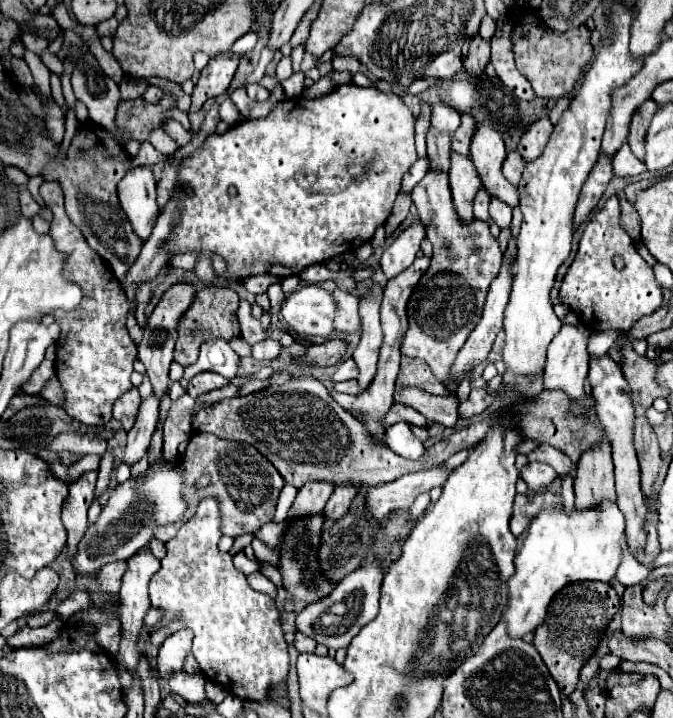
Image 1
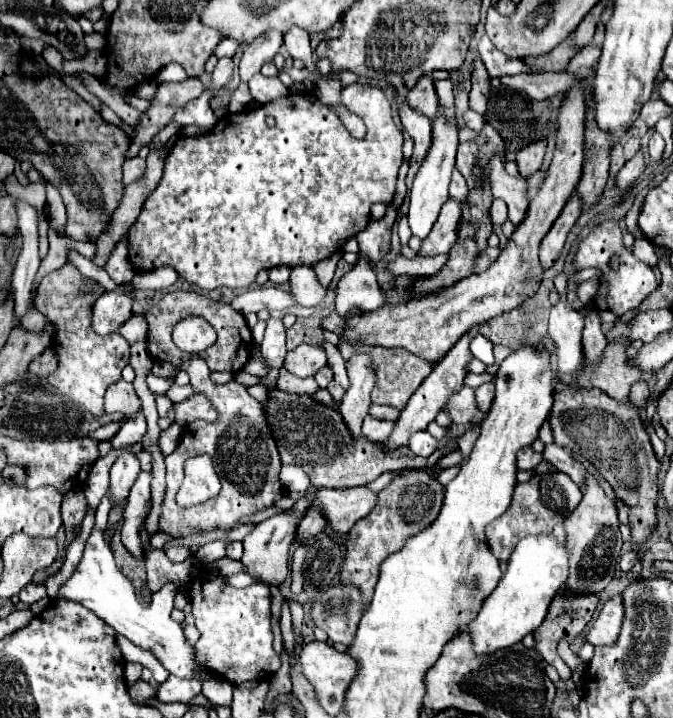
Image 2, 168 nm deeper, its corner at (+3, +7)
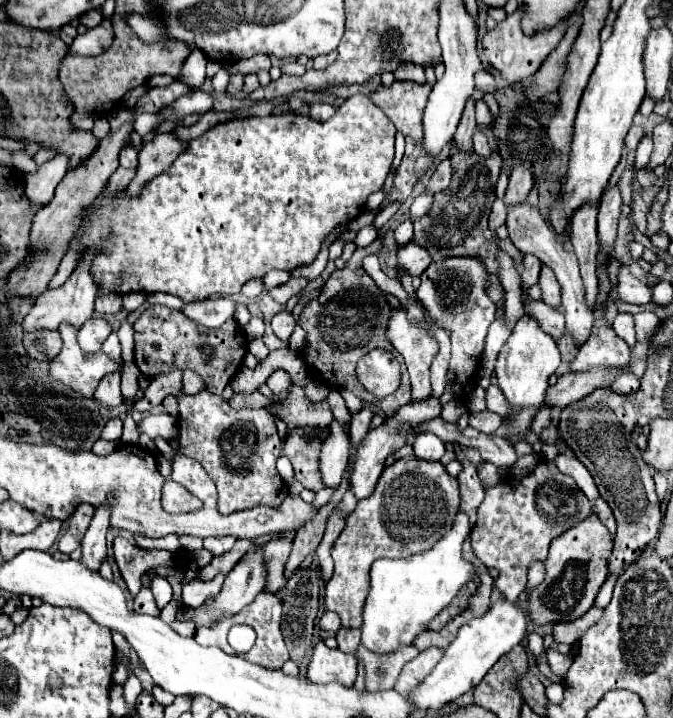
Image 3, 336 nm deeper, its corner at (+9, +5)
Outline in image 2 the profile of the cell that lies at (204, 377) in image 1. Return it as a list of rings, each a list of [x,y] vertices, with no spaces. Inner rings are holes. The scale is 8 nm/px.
[[[193,356],[185,362],[185,370],[191,376],[191,386],[195,392],[201,392],[213,400],[219,416],[215,422],[191,422],[185,426],[185,432],[179,440],[175,452],[165,456],[167,464],[167,488],[161,504],[159,516],[159,532],[171,534],[175,540],[209,534],[209,532],[229,532],[241,526],[241,520],[247,516],[257,514],[261,508],[269,508],[277,498],[283,496],[283,486],[279,482],[281,460],[275,446],[275,440],[269,436],[269,426],[263,418],[263,406],[251,398],[243,384],[231,380],[227,384],[217,384],[211,380],[211,370],[207,362],[199,356]],[[207,454],[215,462],[215,470],[221,478],[221,492],[201,502],[193,508],[179,508],[175,502],[175,494],[183,480],[183,466],[189,458]]]

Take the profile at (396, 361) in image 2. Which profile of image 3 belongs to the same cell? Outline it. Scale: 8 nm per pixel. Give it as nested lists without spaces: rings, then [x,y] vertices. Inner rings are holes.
[[[375,240],[367,248],[357,248],[353,258],[349,262],[345,262],[345,268],[335,270],[329,276],[329,280],[321,288],[321,294],[315,300],[315,304],[305,306],[305,310],[299,316],[299,326],[305,330],[305,346],[301,350],[301,358],[315,378],[331,384],[339,392],[343,392],[343,390],[353,392],[361,400],[381,408],[391,418],[391,414],[395,414],[411,398],[411,384],[409,384],[407,370],[403,372],[399,390],[385,398],[375,398],[373,394],[367,394],[367,390],[363,390],[363,386],[359,384],[359,380],[355,376],[357,360],[361,356],[365,356],[369,350],[373,350],[373,348],[395,350],[385,336],[393,308],[389,306],[387,296],[377,288],[377,284],[371,280],[371,276],[361,268],[361,260],[369,254],[377,254],[379,248],[381,248],[381,240]]]

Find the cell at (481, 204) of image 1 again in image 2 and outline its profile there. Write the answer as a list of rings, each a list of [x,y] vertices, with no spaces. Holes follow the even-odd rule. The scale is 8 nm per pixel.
[[[455,170],[453,172],[453,178],[451,178],[451,186],[449,186],[449,196],[455,198],[455,200],[467,200],[469,196],[469,186],[465,184],[465,178]]]

